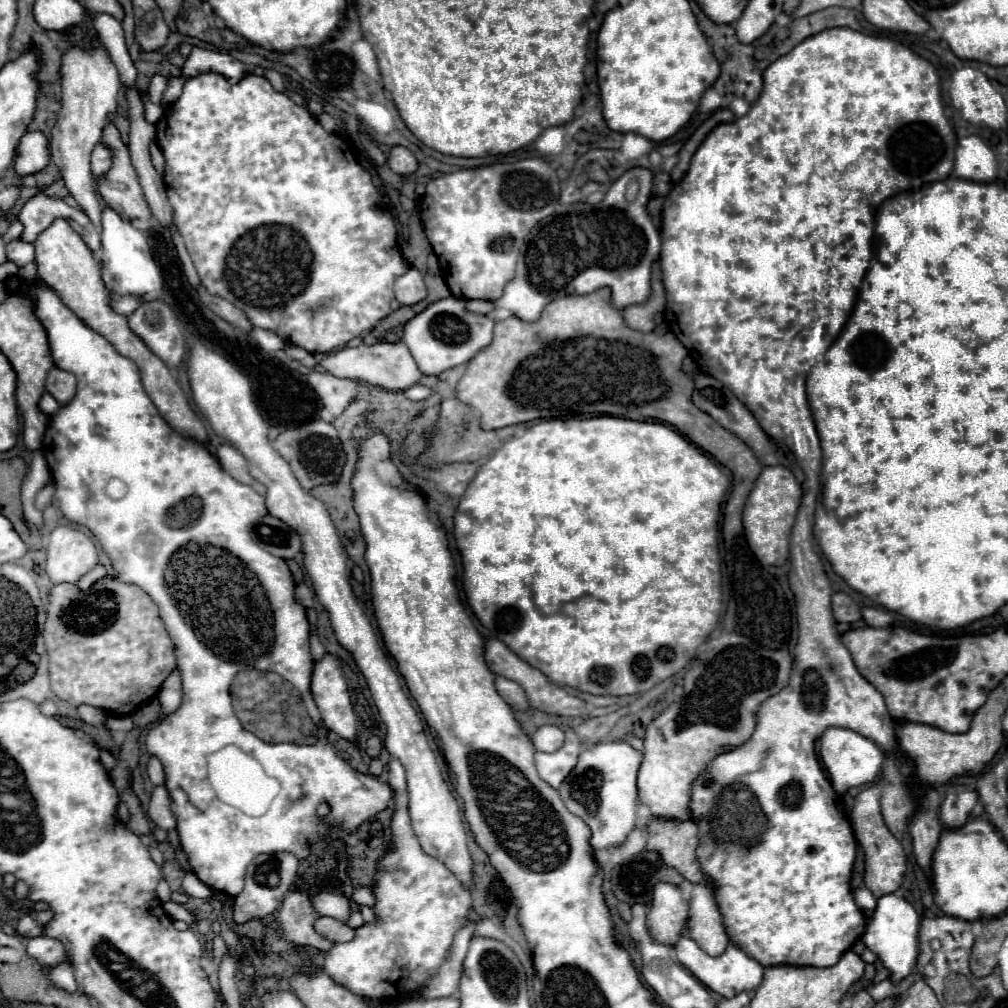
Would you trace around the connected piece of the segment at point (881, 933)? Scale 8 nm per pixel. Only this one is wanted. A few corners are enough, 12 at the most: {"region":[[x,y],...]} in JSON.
{"region":[[878,899],[862,941],[900,981],[916,967],[920,917]]}

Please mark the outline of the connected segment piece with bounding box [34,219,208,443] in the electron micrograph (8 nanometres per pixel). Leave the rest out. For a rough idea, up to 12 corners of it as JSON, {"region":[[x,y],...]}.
{"region":[[64,219],[34,241],[38,281],[138,365],[182,437],[206,443],[168,367],[112,309],[102,263]]}

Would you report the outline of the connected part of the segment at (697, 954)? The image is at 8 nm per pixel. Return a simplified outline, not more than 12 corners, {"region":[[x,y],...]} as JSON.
{"region":[[692,939],[674,945],[678,961],[708,989],[732,999],[756,989],[764,967],[734,943],[720,957]]}

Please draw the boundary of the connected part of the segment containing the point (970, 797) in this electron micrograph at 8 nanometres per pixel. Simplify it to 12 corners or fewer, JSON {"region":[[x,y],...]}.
{"region":[[964,785],[948,787],[940,819],[948,829],[962,827],[978,803]]}

